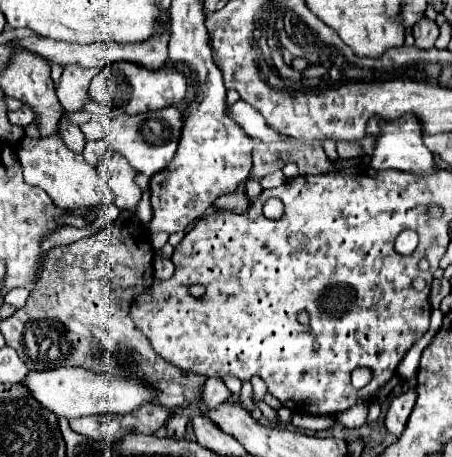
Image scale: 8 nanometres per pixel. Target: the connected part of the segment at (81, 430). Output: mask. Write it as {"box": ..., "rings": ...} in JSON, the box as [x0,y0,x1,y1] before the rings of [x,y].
{"box":[69,415,105,439],"rings":[[[103,415],[101,417],[79,417],[79,419],[71,419],[69,425],[79,435],[85,435],[89,439],[103,439],[103,437],[99,437],[99,423],[103,419],[105,419]]]}

